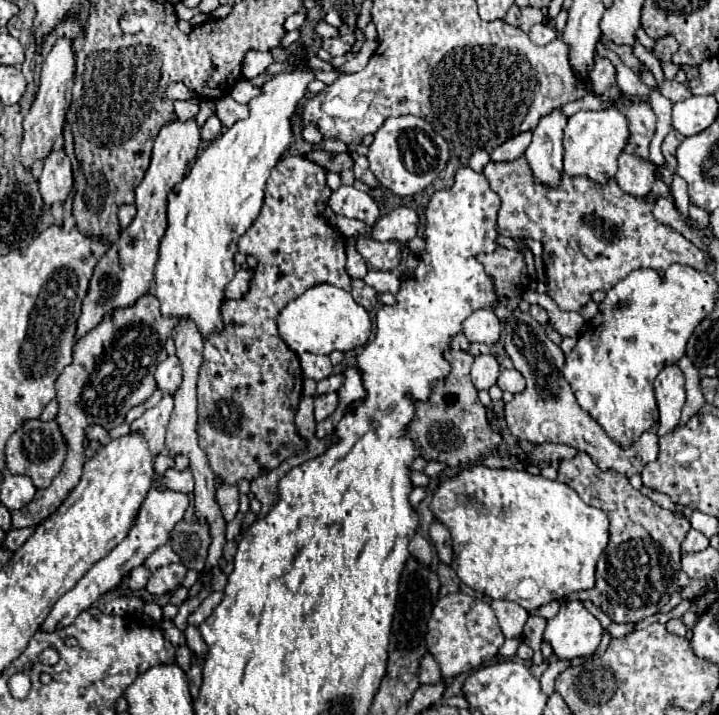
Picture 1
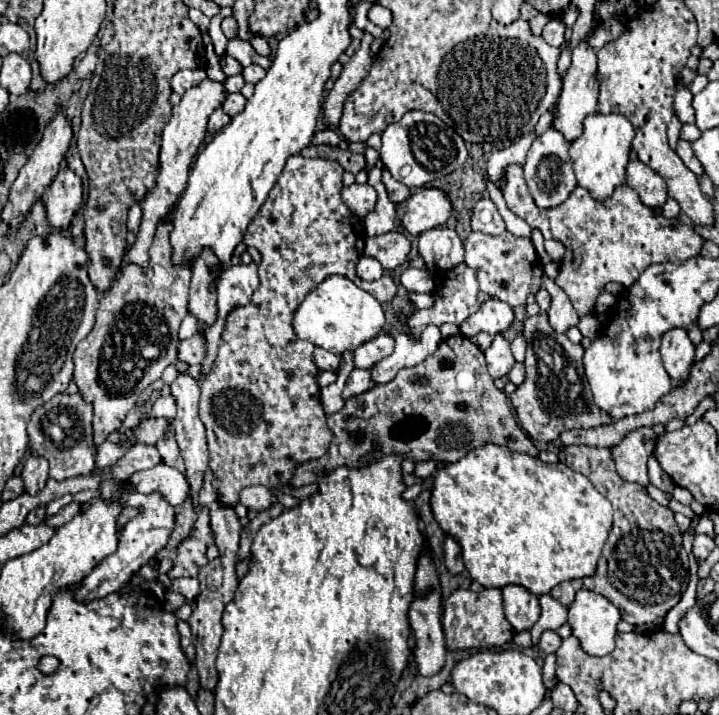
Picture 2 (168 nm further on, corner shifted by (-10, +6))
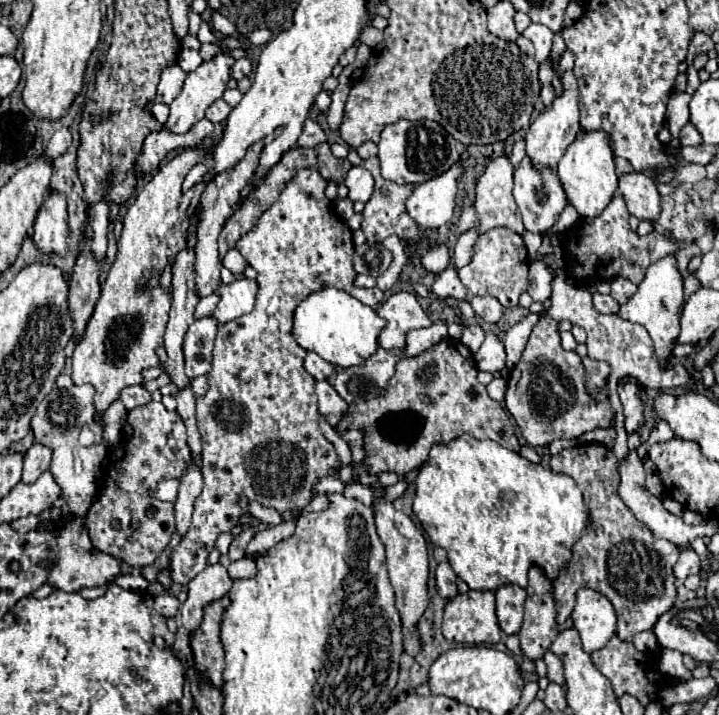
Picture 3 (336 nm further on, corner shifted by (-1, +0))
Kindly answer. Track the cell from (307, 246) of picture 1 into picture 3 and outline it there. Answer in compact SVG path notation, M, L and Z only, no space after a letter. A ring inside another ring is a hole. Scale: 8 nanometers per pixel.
M300 169L298 177L286 183L284 191L280 193L280 199L258 219L258 225L250 233L246 233L236 245L248 265L258 271L256 307L252 313L232 319L226 325L218 327L212 355L212 371L208 373L210 389L204 397L196 399L196 419L198 431L202 435L204 489L196 499L192 525L170 559L170 575L174 583L188 583L208 565L208 555L216 547L218 535L232 531L232 527L238 525L240 517L248 515L244 511L246 503L258 501L262 507L274 507L278 513L300 511L312 501L314 485L324 477L338 475L340 471L340 457L334 451L334 445L322 435L318 427L320 417L318 405L314 401L316 381L306 373L302 365L306 349L302 349L292 337L294 309L310 293L320 291L324 287L342 289L370 307L378 307L384 299L384 293L378 287L362 289L354 285L356 271L352 269L352 231L334 213L330 199L324 197L324 189L326 181L318 177L314 169Z

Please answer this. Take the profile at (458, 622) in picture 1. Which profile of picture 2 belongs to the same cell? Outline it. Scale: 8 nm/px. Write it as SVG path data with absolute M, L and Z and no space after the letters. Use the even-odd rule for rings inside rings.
M457 589L449 595L449 599L443 605L443 631L445 631L445 643L451 651L467 651L467 649L499 649L505 643L513 639L513 627L503 615L503 599L501 589L483 589L483 591L471 591L471 589Z

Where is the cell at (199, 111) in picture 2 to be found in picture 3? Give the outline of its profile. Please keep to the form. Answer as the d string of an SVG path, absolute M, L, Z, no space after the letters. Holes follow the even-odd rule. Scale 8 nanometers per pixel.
M218 51L210 61L204 61L198 69L190 71L186 81L184 81L184 87L180 91L180 95L174 99L174 103L170 105L170 117L166 121L166 127L174 133L184 133L188 131L196 121L204 119L204 111L216 101L222 97L222 93L226 91L226 83L230 79L230 69L234 65L234 57L230 57L228 53L224 51Z

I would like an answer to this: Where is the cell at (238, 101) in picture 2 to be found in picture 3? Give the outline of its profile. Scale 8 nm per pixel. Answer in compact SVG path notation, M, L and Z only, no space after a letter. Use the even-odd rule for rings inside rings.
M216 99L208 109L206 109L206 119L212 123L220 123L230 115L232 107L224 99Z

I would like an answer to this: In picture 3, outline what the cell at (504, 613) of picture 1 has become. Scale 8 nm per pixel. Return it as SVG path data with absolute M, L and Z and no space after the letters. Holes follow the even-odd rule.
M504 585L496 591L498 625L506 635L514 635L522 627L524 599L526 599L526 591L518 585Z

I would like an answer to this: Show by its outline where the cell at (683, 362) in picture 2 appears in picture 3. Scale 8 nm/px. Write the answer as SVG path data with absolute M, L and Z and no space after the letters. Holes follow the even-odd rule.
M668 255L656 263L652 263L646 269L646 275L642 279L642 283L638 285L638 291L628 299L626 305L620 307L620 317L640 323L646 327L646 331L650 333L658 359L662 361L662 365L666 365L666 361L672 357L672 349L676 345L674 337L678 335L678 317L680 317L680 309L684 303L684 281L682 281L682 273L676 267L676 257Z

